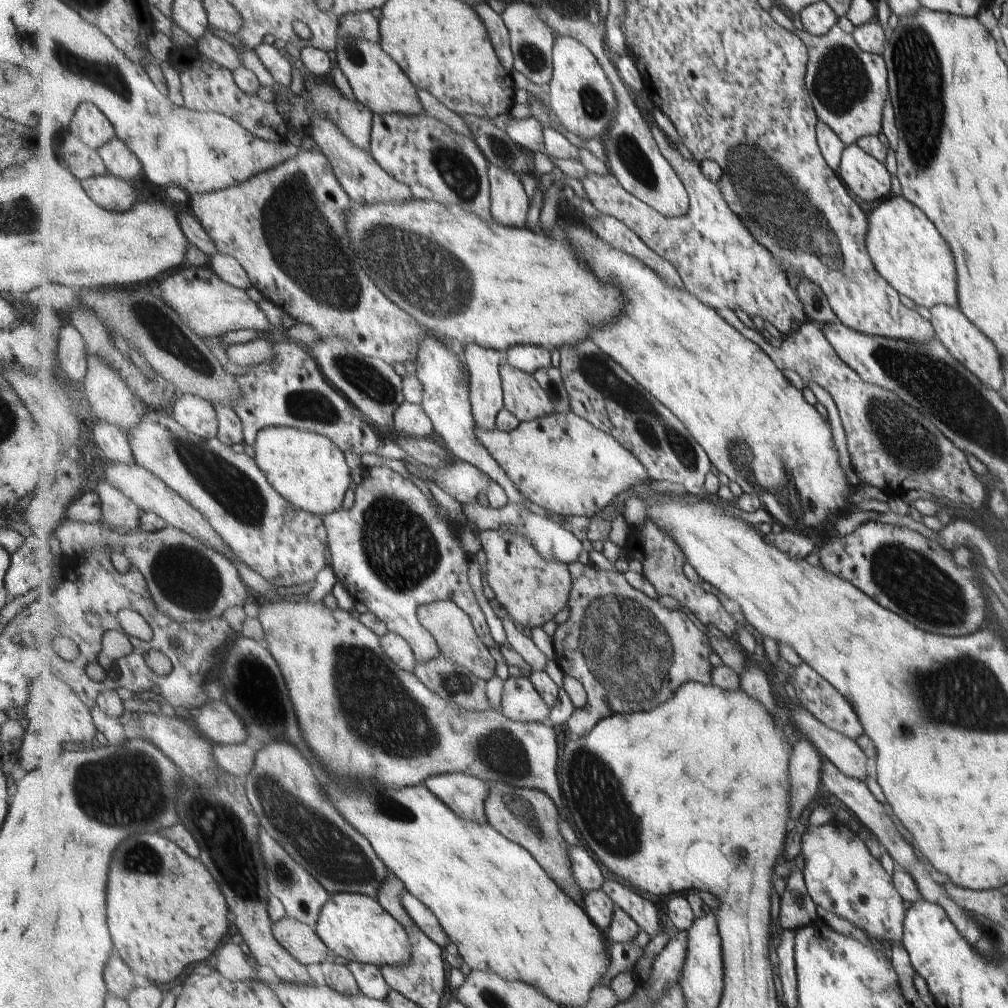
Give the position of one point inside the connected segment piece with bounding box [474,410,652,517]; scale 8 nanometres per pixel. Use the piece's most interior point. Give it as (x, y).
(563, 463)

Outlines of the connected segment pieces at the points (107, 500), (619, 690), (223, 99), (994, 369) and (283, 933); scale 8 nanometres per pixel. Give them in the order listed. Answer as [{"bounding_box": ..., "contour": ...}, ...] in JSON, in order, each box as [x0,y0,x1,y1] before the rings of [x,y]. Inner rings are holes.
[{"bounding_box":[95,480,139,528],"contour":[[[103,480],[95,489],[102,502],[103,522],[109,525],[125,528],[139,526],[139,506],[131,497],[128,497],[119,487],[113,486],[109,481]]]},{"bounding_box":[551,561,713,737],"contour":[[[579,561],[571,563],[569,568],[573,581],[568,604],[570,615],[564,623],[558,625],[557,631],[551,638],[555,650],[555,663],[561,668],[564,674],[574,676],[577,680],[580,680],[585,685],[586,691],[588,692],[588,705],[584,709],[576,710],[567,724],[569,730],[571,730],[573,734],[579,737],[586,737],[607,717],[621,713],[636,713],[639,710],[643,711],[649,710],[649,708],[657,708],[659,704],[663,704],[663,702],[667,702],[669,698],[673,698],[675,694],[679,692],[679,687],[683,686],[685,681],[701,681],[705,684],[713,683],[713,667],[711,666],[711,662],[709,662],[709,655],[713,652],[710,637],[707,637],[705,632],[701,632],[701,630],[695,626],[695,622],[689,618],[689,614],[685,614],[685,612],[680,610],[665,608],[661,602],[657,602],[657,599],[651,599],[647,594],[643,594],[641,590],[636,590],[627,582],[627,578],[623,576],[622,572],[599,569],[592,564],[582,564]]]},{"bounding_box":[169,49,288,143],"contour":[[[178,49],[171,55],[169,61],[180,72],[179,82],[181,82],[181,92],[183,92],[183,107],[204,113],[222,114],[242,124],[256,137],[268,141],[282,143],[286,140],[288,126],[284,118],[277,114],[278,110],[274,109],[271,103],[261,102],[257,95],[245,94],[236,83],[231,69],[203,54],[198,54],[197,50]]]},{"bounding_box":[928,305,1003,392],"contour":[[[935,305],[928,308],[929,322],[934,328],[936,338],[947,352],[958,360],[971,374],[994,391],[999,392],[1003,384],[999,350],[958,308]]]},{"bounding_box":[274,916,331,966],"contour":[[[286,916],[274,923],[274,935],[281,946],[307,966],[322,964],[331,953],[317,930],[296,918]]]}]

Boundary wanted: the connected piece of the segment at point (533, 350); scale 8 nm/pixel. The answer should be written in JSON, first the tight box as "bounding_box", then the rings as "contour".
{"bounding_box":[504,345,551,374],"contour":[[[515,345],[504,352],[504,358],[513,366],[533,374],[551,367],[551,352],[541,345]]]}

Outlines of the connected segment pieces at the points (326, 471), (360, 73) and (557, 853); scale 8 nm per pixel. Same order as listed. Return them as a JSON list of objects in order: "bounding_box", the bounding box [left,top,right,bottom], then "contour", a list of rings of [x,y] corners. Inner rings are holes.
[{"bounding_box":[254,427,351,516],"contour":[[[269,427],[257,435],[254,459],[267,480],[300,509],[324,516],[341,510],[351,486],[345,454],[329,438],[293,427]]]},{"bounding_box":[335,37,424,115],"contour":[[[353,37],[338,39],[335,50],[339,56],[342,72],[347,75],[348,81],[354,90],[354,95],[374,114],[400,115],[424,114],[423,104],[419,100],[415,83],[405,74],[405,71],[383,49],[380,43],[364,41]]]},{"bounding_box":[486,785,585,906],"contour":[[[491,785],[492,793],[486,802],[489,824],[493,825],[508,839],[527,847],[534,857],[542,863],[542,868],[550,877],[581,906],[585,906],[585,893],[576,881],[570,848],[559,830],[559,810],[554,799],[543,790],[515,789],[507,785]]]}]

